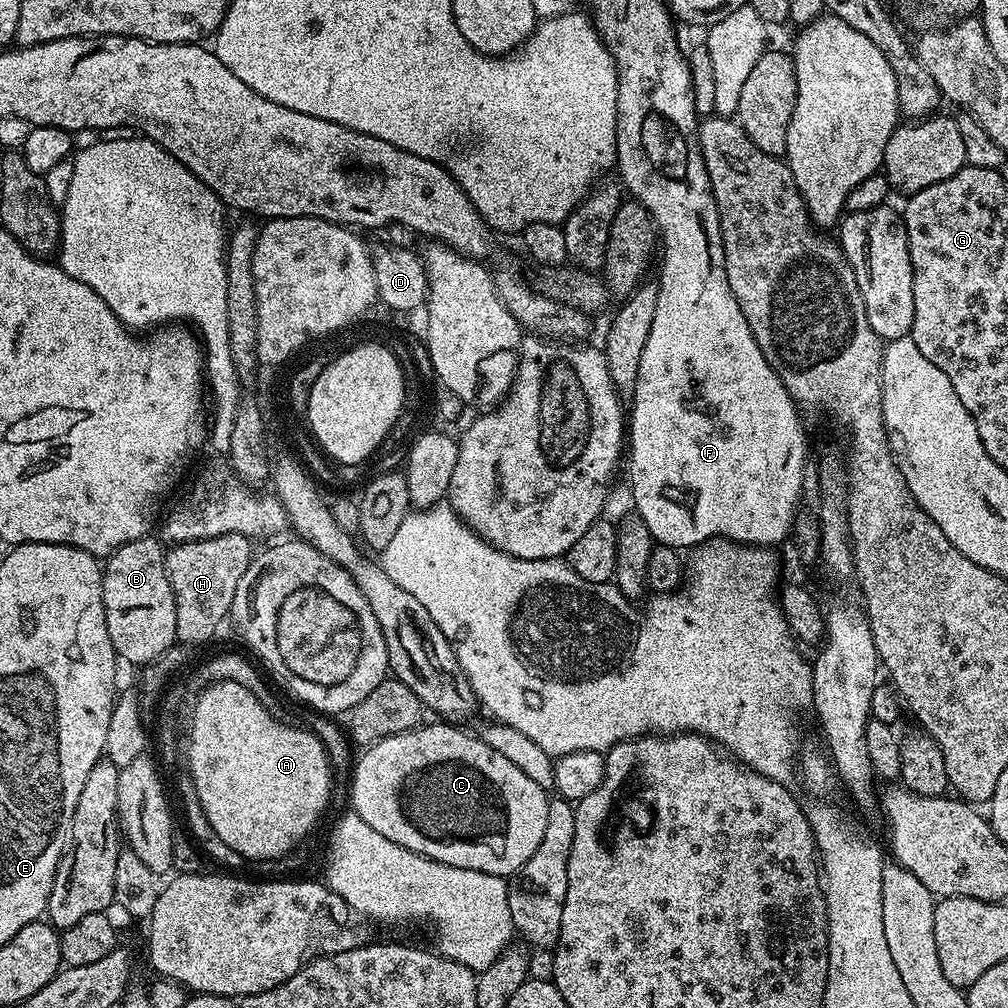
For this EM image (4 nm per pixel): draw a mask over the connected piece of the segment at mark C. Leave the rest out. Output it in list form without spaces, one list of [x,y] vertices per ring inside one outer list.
[[[424,722],[405,732],[384,736],[381,740],[377,740],[376,743],[363,749],[361,756],[364,757],[361,760],[359,757],[355,761],[350,772],[350,777],[352,776],[352,788],[350,784],[351,811],[357,812],[362,818],[362,822],[366,822],[366,826],[378,830],[378,834],[382,834],[382,838],[390,838],[390,842],[398,842],[398,846],[402,846],[411,852],[417,852],[419,856],[429,856],[431,860],[437,860],[443,864],[458,866],[466,870],[478,870],[479,872],[505,878],[515,877],[519,873],[520,867],[530,858],[530,854],[534,854],[534,850],[538,850],[538,842],[542,842],[542,833],[546,831],[546,810],[550,799],[549,793],[542,786],[538,786],[538,782],[526,778],[526,774],[522,774],[522,770],[518,770],[518,766],[514,766],[514,762],[502,758],[502,754],[498,754],[498,750],[490,750],[490,746],[486,746],[486,742],[482,742],[479,735],[472,733],[471,736],[470,733],[463,732],[460,729],[463,727],[453,726],[448,722],[436,723],[440,724]]]

